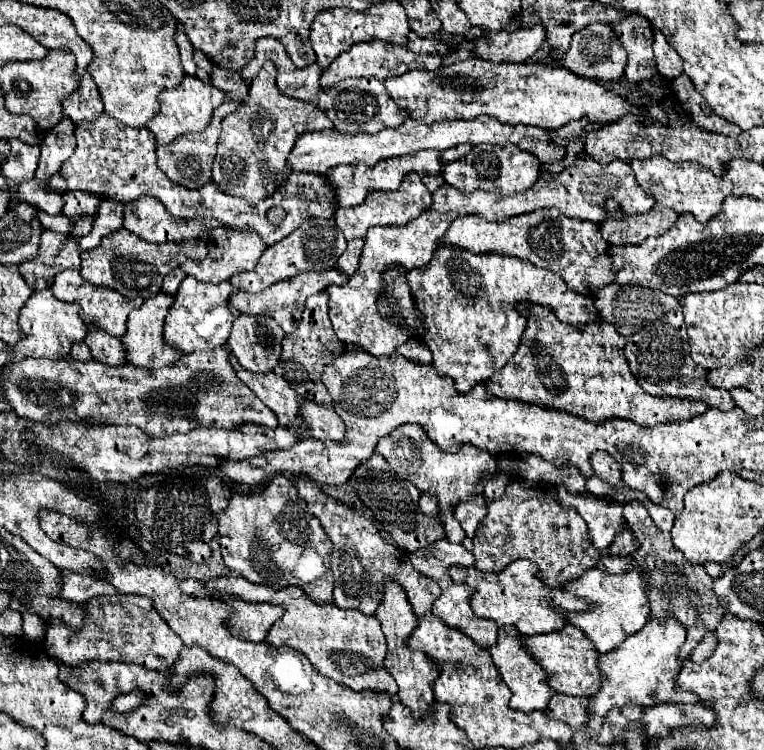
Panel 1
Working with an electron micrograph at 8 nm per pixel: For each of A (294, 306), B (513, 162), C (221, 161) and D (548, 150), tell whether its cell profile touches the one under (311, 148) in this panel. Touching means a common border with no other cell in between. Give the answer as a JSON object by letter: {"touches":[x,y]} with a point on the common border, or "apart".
{"A":"apart","B":{"touches":[495,144]},"C":{"touches":[297,140]},"D":{"touches":[537,140]}}

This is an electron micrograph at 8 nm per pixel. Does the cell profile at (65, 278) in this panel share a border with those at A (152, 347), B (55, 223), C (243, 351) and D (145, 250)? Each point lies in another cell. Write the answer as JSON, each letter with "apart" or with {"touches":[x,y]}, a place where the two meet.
{"A":{"touches":[128,316]},"B":"apart","C":"apart","D":{"touches":[108,287]}}

